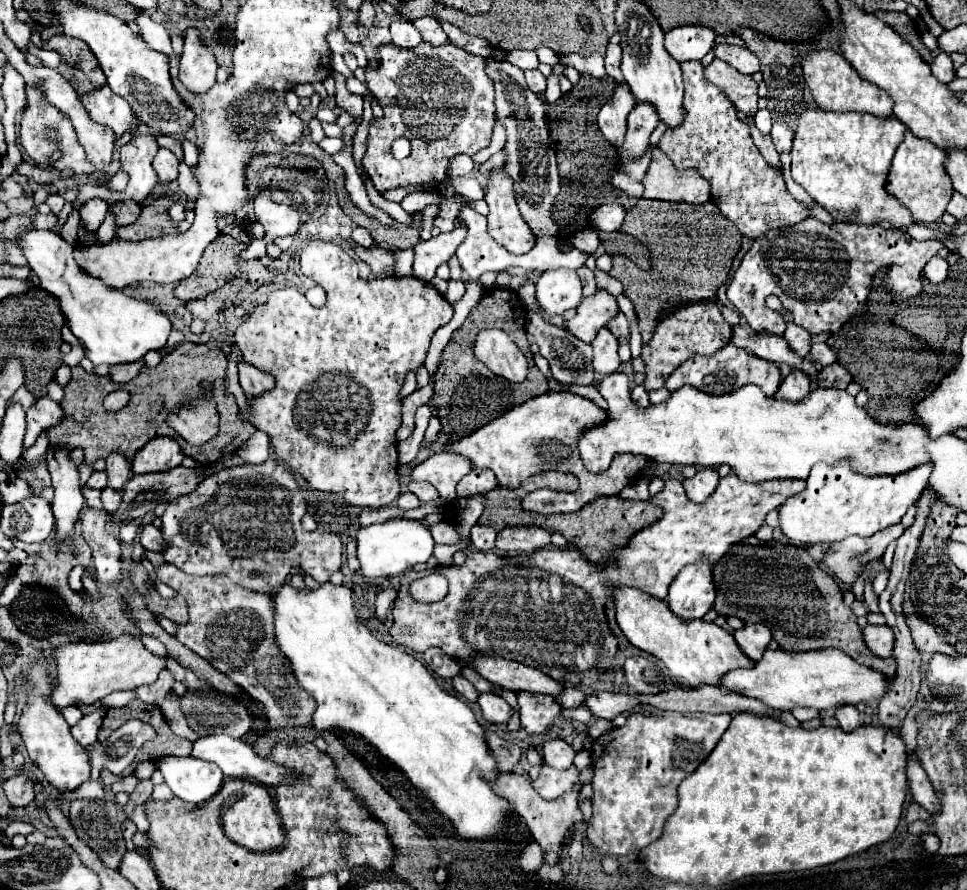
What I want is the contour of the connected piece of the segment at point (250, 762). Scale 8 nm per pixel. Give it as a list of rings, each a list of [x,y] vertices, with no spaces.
[[[199,736],[193,742],[191,756],[217,764],[221,768],[221,772],[225,774],[225,778],[249,778],[249,780],[257,780],[265,786],[275,786],[275,784],[289,782],[295,778],[293,772],[285,772],[285,768],[279,768],[273,762],[257,756],[245,740],[237,740],[237,738],[229,738],[229,736]]]

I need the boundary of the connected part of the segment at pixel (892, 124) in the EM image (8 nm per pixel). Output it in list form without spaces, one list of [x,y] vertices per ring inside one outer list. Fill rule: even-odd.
[[[807,110],[799,118],[793,140],[791,176],[837,222],[873,226],[885,220],[893,228],[909,228],[915,224],[913,214],[885,190],[891,162],[903,134],[905,126],[897,118],[881,120],[859,112]]]

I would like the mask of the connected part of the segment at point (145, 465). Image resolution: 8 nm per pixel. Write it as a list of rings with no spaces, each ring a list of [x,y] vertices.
[[[153,438],[143,450],[133,458],[131,470],[133,474],[147,474],[147,472],[165,472],[183,462],[185,454],[175,438]]]

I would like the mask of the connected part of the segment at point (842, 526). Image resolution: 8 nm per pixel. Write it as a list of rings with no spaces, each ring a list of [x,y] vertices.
[[[851,458],[839,460],[833,466],[817,464],[813,466],[807,488],[789,498],[781,508],[781,530],[787,538],[801,544],[823,544],[839,542],[847,536],[873,536],[875,532],[901,522],[909,506],[917,504],[921,498],[929,476],[933,472],[933,462],[925,462],[903,474],[861,474],[853,468]]]

